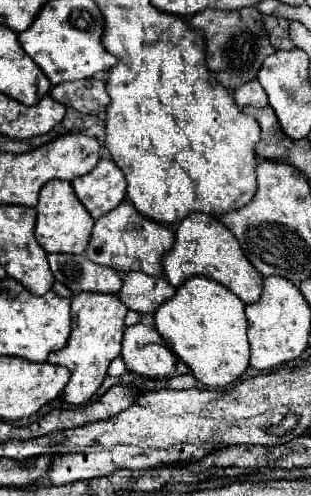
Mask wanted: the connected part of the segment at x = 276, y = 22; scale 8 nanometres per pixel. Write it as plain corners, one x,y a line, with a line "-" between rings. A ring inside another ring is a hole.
263,16
265,28
269,32
271,46
275,50
291,50
293,42
289,38
289,20
283,20
279,16

